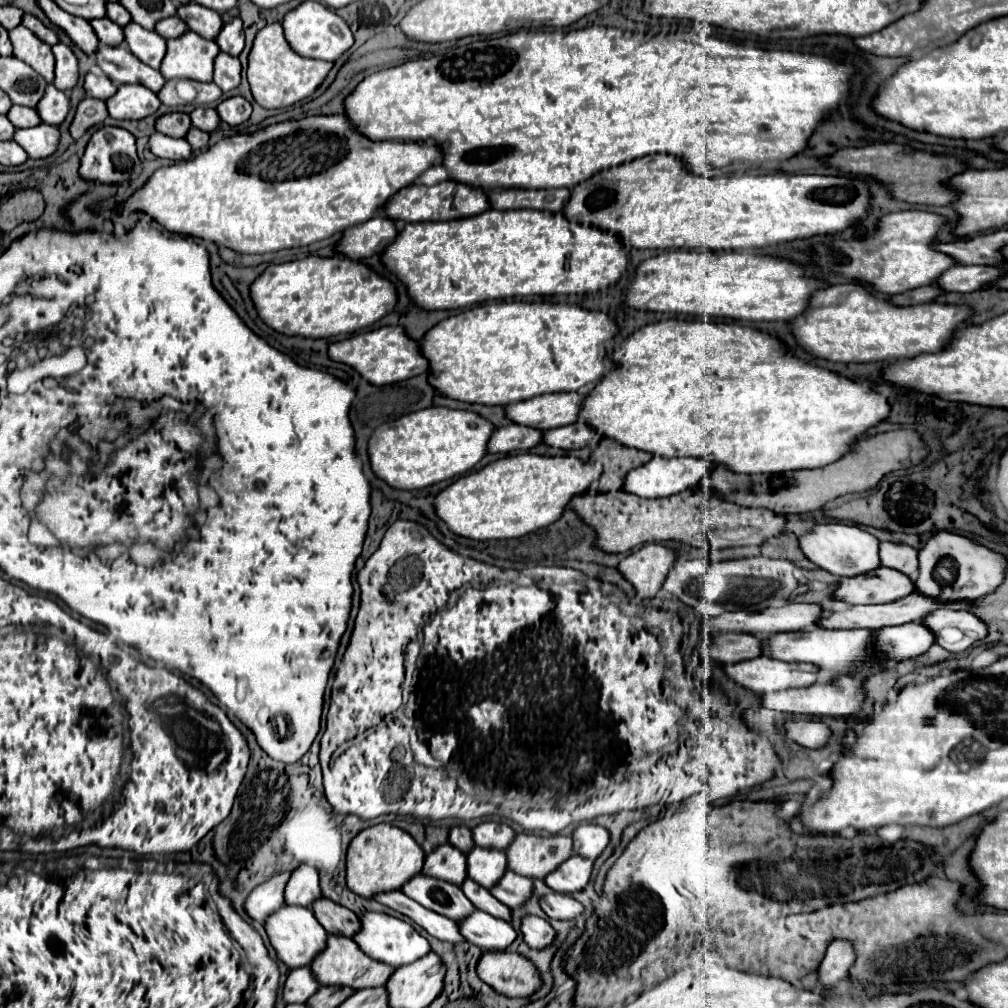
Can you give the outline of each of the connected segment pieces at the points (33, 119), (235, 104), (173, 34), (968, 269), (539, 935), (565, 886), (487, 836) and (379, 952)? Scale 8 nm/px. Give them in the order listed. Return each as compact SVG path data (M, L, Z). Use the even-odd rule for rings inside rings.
M12 106L6 116L16 128L32 128L32 126L40 124L40 118L38 118L36 110L26 108L26 106Z
M232 96L220 102L220 106L216 108L220 120L224 120L230 126L238 126L242 122L246 122L252 114L252 106L248 100L244 100L242 96Z
M172 16L168 20L160 20L160 24L156 24L154 28L162 38L178 38L186 32L186 24L178 18L178 16Z
M956 266L948 268L948 272L944 272L944 276L940 276L940 282L936 280L934 286L944 292L974 292L988 286L1002 274L1004 272L1000 272L998 266Z
M530 914L524 916L520 924L520 932L522 932L524 942L530 948L544 948L554 940L552 926L540 916L530 916Z
M570 856L564 864L560 864L560 868L552 870L544 882L556 890L556 892L580 892L588 880L590 880L590 872L592 872L592 860L582 858L582 856Z
M482 822L472 830L472 838L476 846L484 846L484 848L498 848L498 850L506 850L508 844L514 840L514 830L510 826L506 826L504 822Z
M366 912L366 914L362 914L360 922L362 922L362 928L360 928L360 932L356 932L354 942L360 946L360 950L366 956L370 956L378 962L384 962L392 968L398 968L398 966L412 964L414 960L418 960L430 952L428 940L424 936L420 936L408 922L404 922L400 918L380 914L380 912Z

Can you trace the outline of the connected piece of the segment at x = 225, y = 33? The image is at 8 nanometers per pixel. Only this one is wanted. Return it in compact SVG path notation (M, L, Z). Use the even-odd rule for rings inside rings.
M236 16L230 22L224 22L222 30L214 38L214 42L220 46L222 52L228 52L230 56L238 56L244 48L244 32L242 32L242 20Z

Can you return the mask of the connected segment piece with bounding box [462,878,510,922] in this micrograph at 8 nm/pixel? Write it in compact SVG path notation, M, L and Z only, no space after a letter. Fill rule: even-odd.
M466 878L464 884L462 884L462 890L464 890L464 894L468 896L468 900L470 900L478 910L492 914L494 918L502 918L502 920L510 922L510 908L504 906L504 904L500 904L486 888L482 888L482 886L476 884L474 880Z

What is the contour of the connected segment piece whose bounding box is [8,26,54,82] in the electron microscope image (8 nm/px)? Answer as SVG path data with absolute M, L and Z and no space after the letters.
M16 26L8 32L8 38L12 42L12 54L20 60L24 60L30 68L34 68L44 80L54 80L54 56L52 48L38 40L28 28Z

